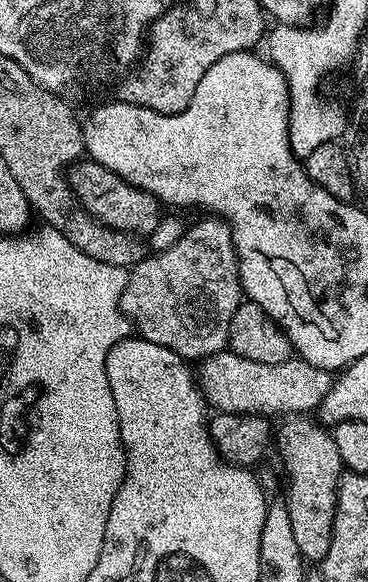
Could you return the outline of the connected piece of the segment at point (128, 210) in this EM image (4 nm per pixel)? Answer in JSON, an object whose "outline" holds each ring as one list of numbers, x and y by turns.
{"outline":[[82,157,72,164,67,172,67,178,73,196,81,203,81,208,94,215,104,227,125,231,129,235,148,237,153,234,163,218,163,204,160,199,123,181,119,173,99,165,91,158]]}

